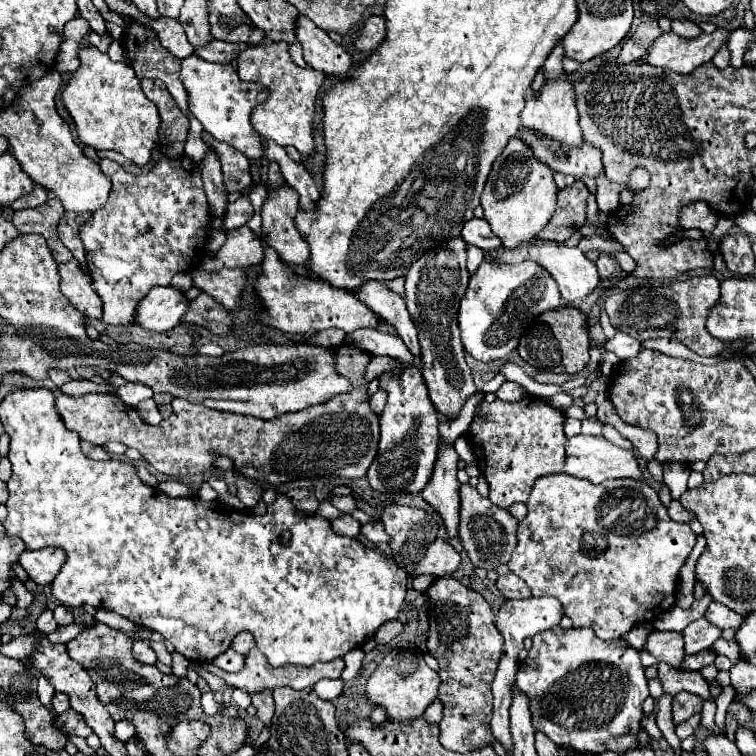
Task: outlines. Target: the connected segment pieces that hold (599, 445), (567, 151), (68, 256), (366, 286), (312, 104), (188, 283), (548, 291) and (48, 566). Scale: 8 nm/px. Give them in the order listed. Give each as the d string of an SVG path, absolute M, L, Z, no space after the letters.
M574 436L566 442L566 466L564 472L576 478L584 478L592 484L602 484L604 480L616 480L616 478L632 478L632 480L644 480L638 458L634 450L624 450L608 442L604 436Z
M526 130L520 134L520 138L524 138L534 148L534 154L554 172L572 174L578 180L582 176L596 178L602 172L602 154L588 142L584 142L580 150L572 150L570 146L556 146L556 142L544 142L544 138L536 138L536 134L528 134Z
M48 198L44 202L44 206L40 208L28 208L28 210L18 210L12 216L12 224L16 226L18 232L28 234L28 232L38 232L46 238L54 260L58 264L64 264L68 260L72 260L72 252L60 242L58 238L58 220L64 216L64 208L60 206L60 202L56 202L56 198Z
M364 282L358 290L356 296L378 316L382 316L388 324L392 324L398 332L398 336L404 340L404 344L412 350L416 356L416 366L420 366L420 344L418 344L418 334L416 326L406 310L406 302L400 294L392 292L386 282Z
M268 42L246 48L238 58L238 76L246 82L264 84L270 90L268 102L258 106L252 112L252 126L258 134L268 140L274 140L280 146L294 146L300 154L310 156L314 152L314 112L316 112L316 98L318 90L322 88L326 74L314 68L300 68L290 60L288 44L284 42Z
M178 273L171 280L170 285L180 290L187 291L193 286L191 273Z
M524 260L520 264L494 264L484 262L470 276L468 290L460 300L460 336L464 350L480 362L506 360L506 356L518 346L522 328L532 322L532 316L538 316L546 310L564 306L556 280L546 274L546 270L534 262Z
M42 548L42 550L26 550L20 556L20 566L28 572L30 580L40 586L50 584L60 568L66 562L66 552L62 548Z

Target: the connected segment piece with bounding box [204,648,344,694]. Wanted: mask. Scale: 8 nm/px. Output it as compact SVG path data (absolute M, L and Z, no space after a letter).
M254 648L254 650L246 656L246 666L244 666L244 670L238 672L238 674L221 671L220 668L211 662L204 664L204 668L218 677L224 678L228 684L232 684L232 686L236 686L236 688L240 688L240 690L244 690L244 692L248 692L248 694L256 694L256 692L264 692L264 690L276 690L276 688L280 688L280 686L292 686L292 688L296 688L296 690L302 690L302 688L310 686L310 684L306 684L306 682L318 682L318 680L322 680L322 678L340 678L340 674L342 674L342 670L344 670L344 660L338 658L338 660L332 660L332 662L318 662L316 666L310 666L310 668L304 668L304 666L300 666L300 668L296 668L296 666L272 668L272 666L268 664L268 660L264 658L264 654L260 654L260 650Z

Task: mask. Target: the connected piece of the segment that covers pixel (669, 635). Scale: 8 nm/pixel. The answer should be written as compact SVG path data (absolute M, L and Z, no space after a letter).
M654 630L648 636L644 650L648 650L658 662L666 662L666 664L678 668L684 658L684 636L676 634L676 632Z

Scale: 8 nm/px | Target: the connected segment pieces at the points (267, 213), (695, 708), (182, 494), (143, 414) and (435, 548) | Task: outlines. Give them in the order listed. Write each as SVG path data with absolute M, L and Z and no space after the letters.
M290 186L270 192L262 206L262 234L264 242L278 252L282 262L306 266L310 260L310 246L296 228L296 210L300 210L298 194Z
M678 692L672 700L672 720L674 724L682 724L686 722L690 716L694 714L700 714L702 712L702 706L704 706L704 700L692 692Z
M168 480L168 482L160 482L158 484L158 490L164 492L166 496L174 496L174 498L186 498L186 496L192 496L188 486L182 484L182 482L176 482L176 480Z
M144 400L144 402L140 402L140 404L136 406L136 410L138 410L140 418L142 418L144 422L148 422L148 424L160 424L160 420L162 420L162 416L160 416L158 406L156 406L154 400Z
M436 538L428 546L424 558L420 560L420 564L416 568L416 576L418 574L434 574L434 576L442 578L442 576L452 574L458 568L458 564L460 564L460 554L446 540Z

